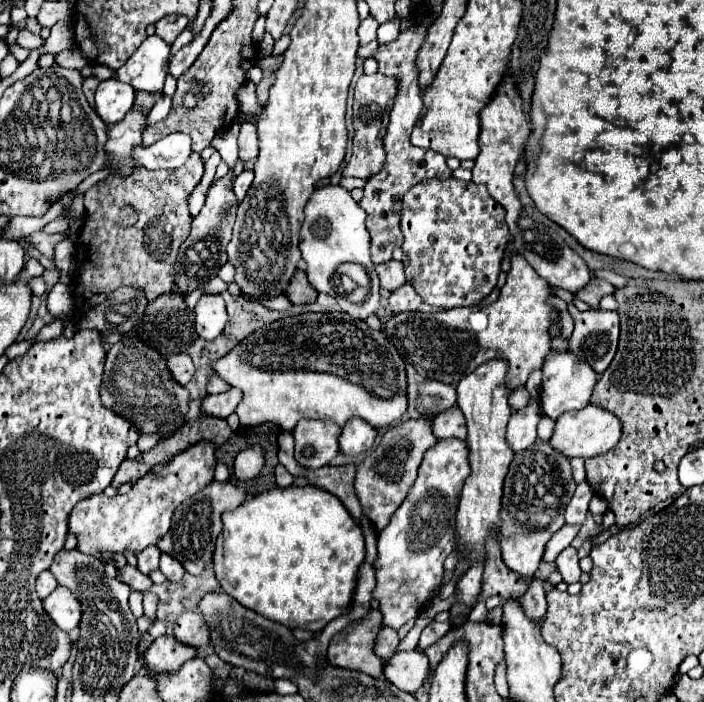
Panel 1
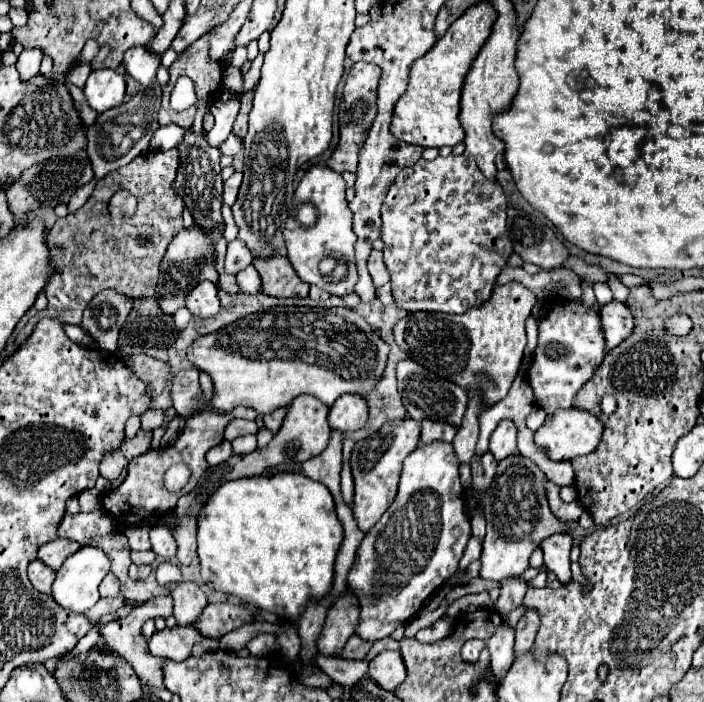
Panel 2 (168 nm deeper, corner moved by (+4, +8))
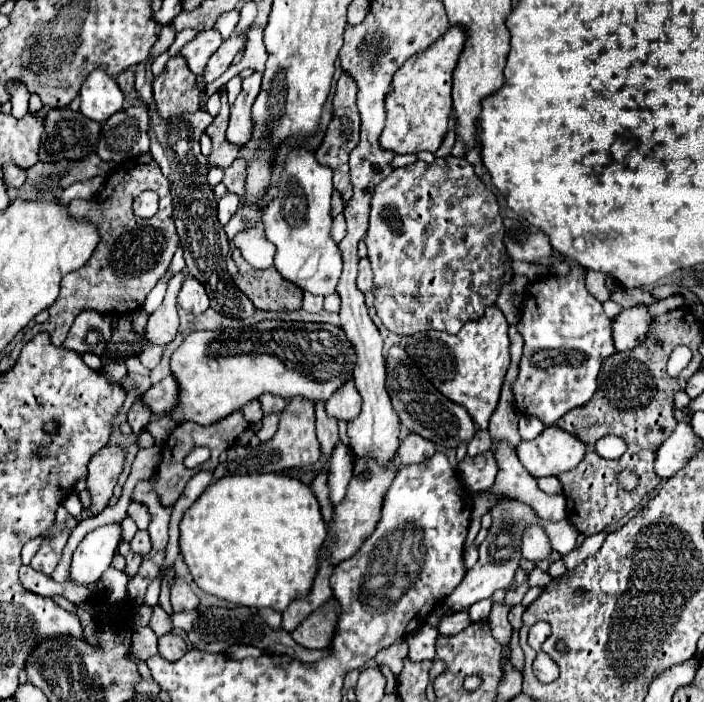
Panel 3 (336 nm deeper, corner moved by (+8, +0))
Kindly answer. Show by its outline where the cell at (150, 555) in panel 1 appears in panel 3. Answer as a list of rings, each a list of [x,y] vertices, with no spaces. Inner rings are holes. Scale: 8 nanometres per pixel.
[[[137,531],[137,535],[133,537],[133,541],[129,545],[131,545],[131,551],[141,555],[141,557],[147,557],[149,551],[151,551],[151,543],[149,543],[147,531]]]

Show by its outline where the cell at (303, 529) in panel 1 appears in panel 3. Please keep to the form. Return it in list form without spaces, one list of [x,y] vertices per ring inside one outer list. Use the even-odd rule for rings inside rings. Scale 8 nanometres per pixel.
[[[277,473],[227,475],[211,483],[185,511],[179,529],[179,549],[199,589],[235,605],[255,609],[271,607],[279,613],[283,613],[293,599],[309,595],[327,539],[327,525],[313,491],[297,479]]]

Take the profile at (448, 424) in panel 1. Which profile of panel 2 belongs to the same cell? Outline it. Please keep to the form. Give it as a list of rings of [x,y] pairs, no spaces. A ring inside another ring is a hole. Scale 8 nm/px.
[[[423,421],[421,423],[421,441],[423,443],[433,443],[433,441],[451,443],[455,433],[457,433],[457,429],[447,423],[437,423],[437,421]]]

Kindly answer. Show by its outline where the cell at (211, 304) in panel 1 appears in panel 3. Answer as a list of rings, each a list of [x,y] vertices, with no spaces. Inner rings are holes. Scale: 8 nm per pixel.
[[[195,277],[185,279],[185,283],[179,291],[179,305],[187,313],[195,313],[195,315],[201,315],[209,309],[209,297],[205,293],[205,287]]]

